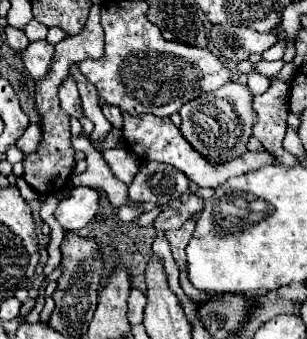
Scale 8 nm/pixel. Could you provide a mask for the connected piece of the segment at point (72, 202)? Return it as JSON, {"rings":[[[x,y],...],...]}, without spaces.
{"rings":[[[72,188],[72,194],[58,204],[56,220],[64,230],[80,230],[98,214],[98,200],[100,194],[94,188]]]}

